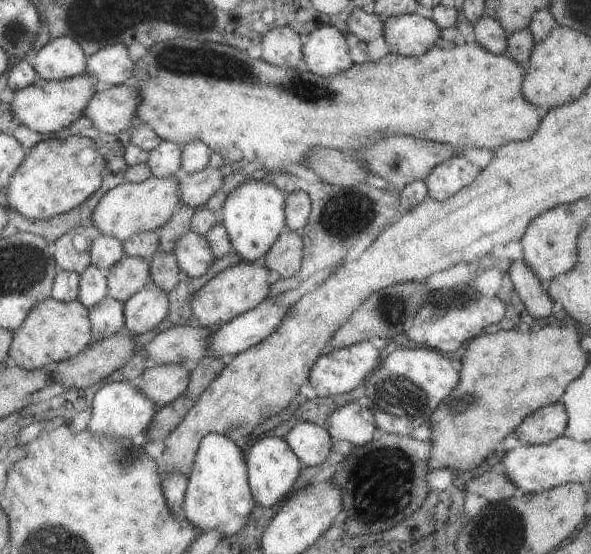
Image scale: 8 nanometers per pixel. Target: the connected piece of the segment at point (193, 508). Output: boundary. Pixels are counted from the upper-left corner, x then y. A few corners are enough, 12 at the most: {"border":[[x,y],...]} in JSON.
{"border":[[207,434],[166,506],[201,533],[238,532],[255,503],[244,450]]}

